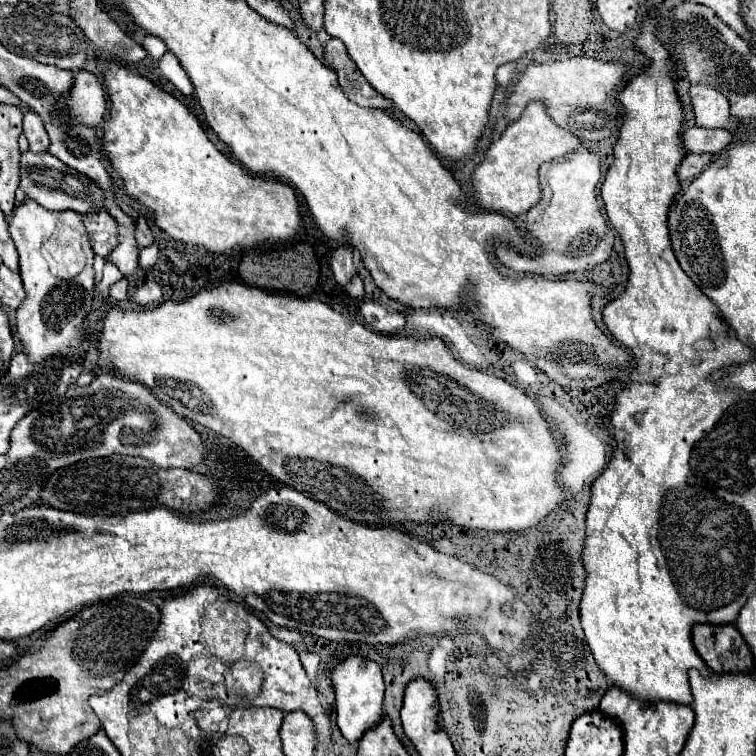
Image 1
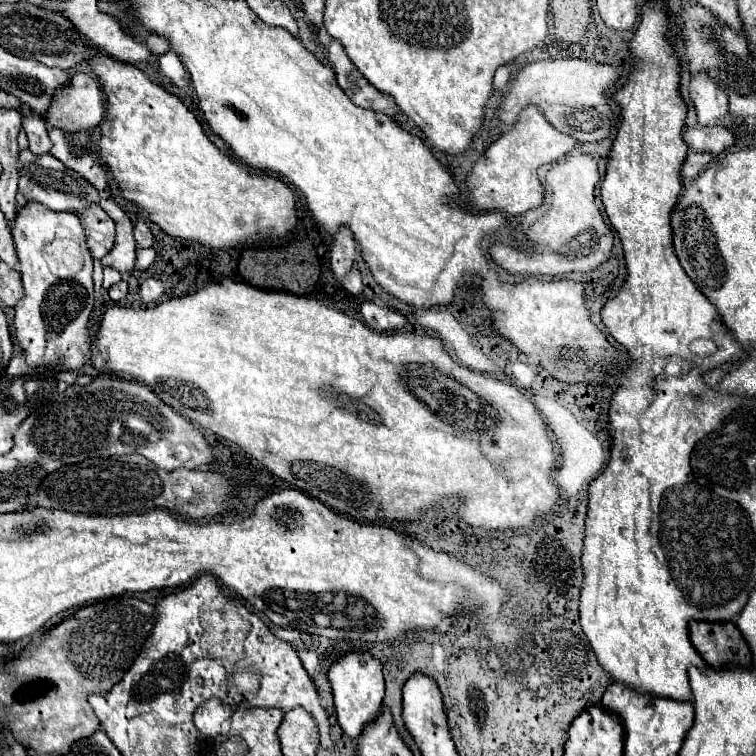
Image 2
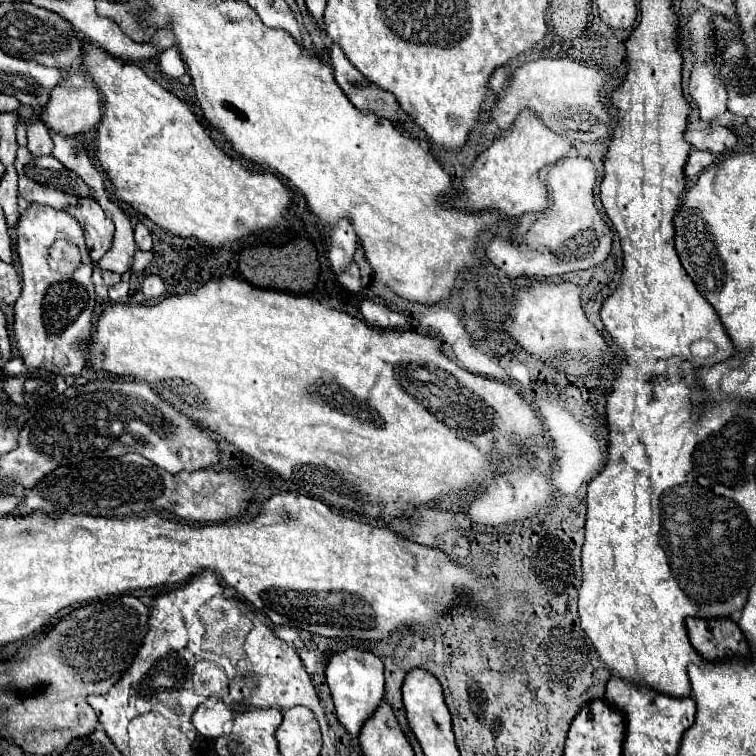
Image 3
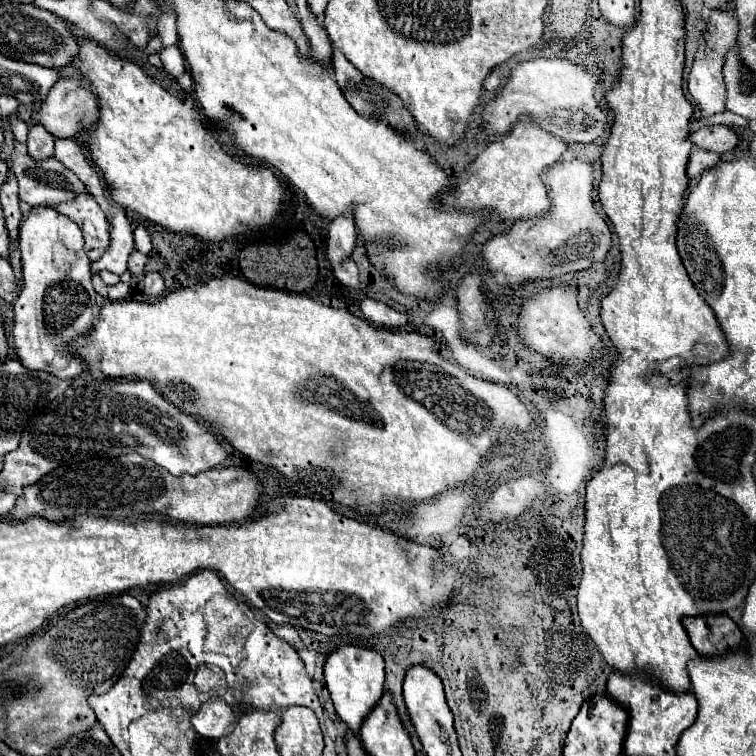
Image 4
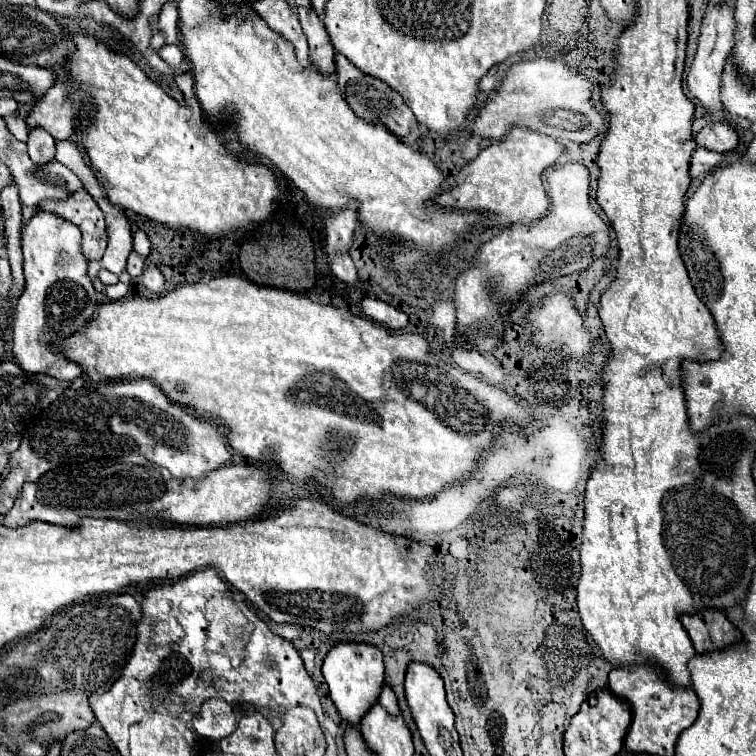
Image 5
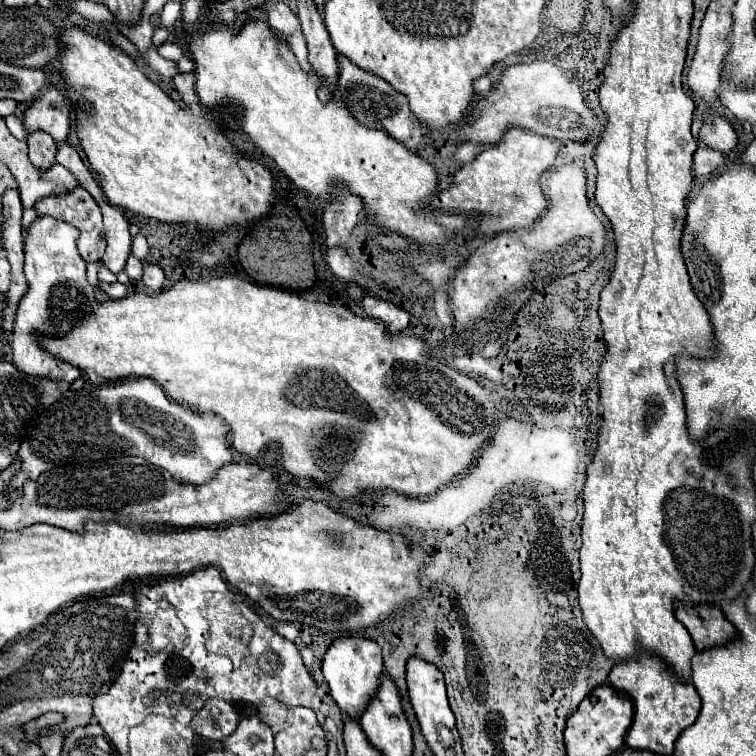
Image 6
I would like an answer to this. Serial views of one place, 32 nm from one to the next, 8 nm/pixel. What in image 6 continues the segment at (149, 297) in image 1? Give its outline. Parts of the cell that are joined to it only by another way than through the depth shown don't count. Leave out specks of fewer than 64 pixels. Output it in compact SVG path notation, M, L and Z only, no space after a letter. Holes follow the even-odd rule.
M144 262L144 276L142 276L142 282L154 290L154 292L160 292L164 290L164 272L158 264L150 264L150 262Z

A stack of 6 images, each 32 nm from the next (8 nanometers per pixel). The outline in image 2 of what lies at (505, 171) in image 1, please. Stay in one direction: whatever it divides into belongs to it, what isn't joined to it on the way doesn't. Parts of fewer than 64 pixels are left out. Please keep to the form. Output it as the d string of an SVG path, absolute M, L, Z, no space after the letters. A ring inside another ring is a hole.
M524 108L506 134L500 136L498 142L492 142L492 146L468 172L466 186L470 192L470 206L476 210L498 210L510 216L518 216L542 206L544 186L538 180L538 168L568 154L574 146L576 142L570 136L556 132L556 128L544 122L544 116L540 116L538 108Z

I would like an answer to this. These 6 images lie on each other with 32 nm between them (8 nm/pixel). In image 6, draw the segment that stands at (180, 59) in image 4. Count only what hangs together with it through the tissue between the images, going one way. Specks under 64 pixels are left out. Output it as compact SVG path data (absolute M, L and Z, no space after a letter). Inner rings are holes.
M166 40L164 44L160 44L158 46L158 54L164 56L164 58L168 58L168 60L174 60L174 62L178 62L184 56L182 48L176 42L172 42L172 40Z

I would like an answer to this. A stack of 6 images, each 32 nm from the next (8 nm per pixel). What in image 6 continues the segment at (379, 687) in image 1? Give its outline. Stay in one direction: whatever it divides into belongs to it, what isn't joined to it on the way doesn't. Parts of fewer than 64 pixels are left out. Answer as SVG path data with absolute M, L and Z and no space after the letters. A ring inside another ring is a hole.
M360 636L336 638L328 648L328 652L324 654L324 662L322 662L322 674L330 684L330 692L346 718L358 718L362 714L362 710L378 690L382 672L384 666L382 666L380 646L374 640Z

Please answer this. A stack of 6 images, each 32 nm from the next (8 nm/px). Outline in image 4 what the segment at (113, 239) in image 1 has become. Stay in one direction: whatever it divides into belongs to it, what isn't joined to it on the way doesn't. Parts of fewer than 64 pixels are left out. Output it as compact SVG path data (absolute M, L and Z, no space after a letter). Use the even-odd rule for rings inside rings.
M78 194L74 200L64 204L46 204L48 208L68 216L76 222L84 234L84 250L90 260L100 260L108 248L110 224L90 194Z

